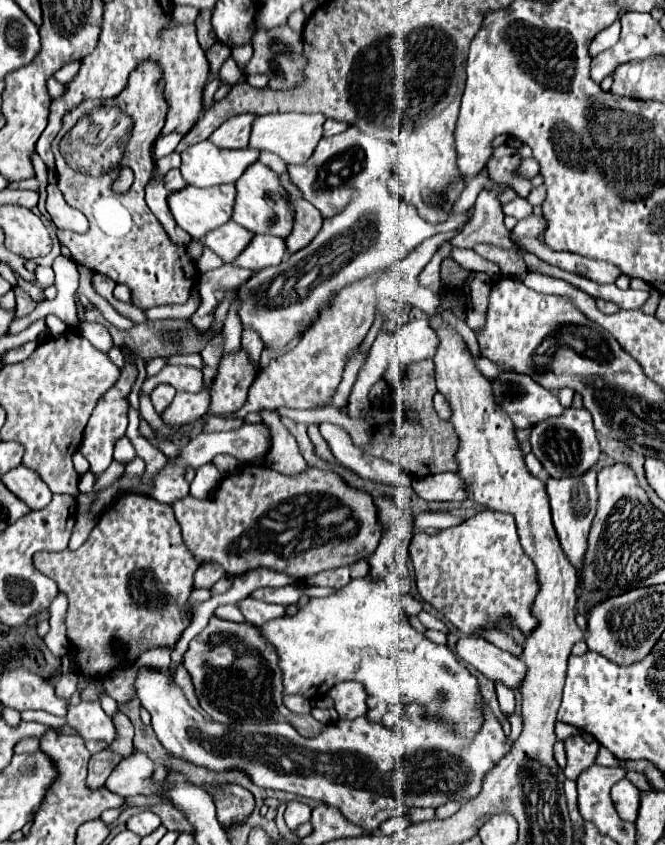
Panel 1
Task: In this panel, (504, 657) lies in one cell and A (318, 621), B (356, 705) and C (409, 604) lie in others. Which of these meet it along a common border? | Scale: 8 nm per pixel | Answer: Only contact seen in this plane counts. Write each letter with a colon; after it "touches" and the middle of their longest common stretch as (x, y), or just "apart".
A: touches (456, 655)
B: apart
C: apart

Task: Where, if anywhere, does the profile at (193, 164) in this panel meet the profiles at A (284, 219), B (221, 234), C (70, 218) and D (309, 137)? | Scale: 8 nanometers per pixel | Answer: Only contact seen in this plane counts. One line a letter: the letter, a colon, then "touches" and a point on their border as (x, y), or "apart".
A: touches (245, 170)
B: apart
C: apart
D: touches (254, 148)

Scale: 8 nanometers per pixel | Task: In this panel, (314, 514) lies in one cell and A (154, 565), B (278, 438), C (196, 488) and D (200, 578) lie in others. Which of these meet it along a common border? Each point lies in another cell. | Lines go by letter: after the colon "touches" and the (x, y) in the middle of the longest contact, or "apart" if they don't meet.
A: touches (183, 537)
B: touches (285, 474)
C: touches (209, 495)
D: touches (215, 562)

